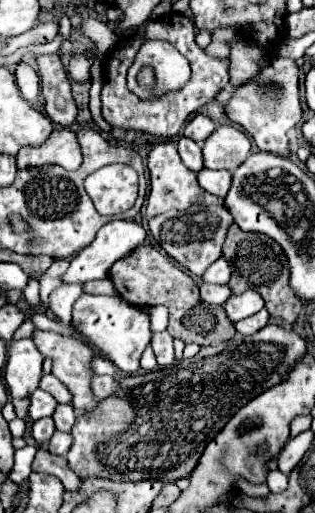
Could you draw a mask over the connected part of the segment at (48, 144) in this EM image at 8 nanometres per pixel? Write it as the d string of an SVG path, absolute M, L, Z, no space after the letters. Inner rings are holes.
M60 127L54 129L42 145L22 147L16 155L16 163L20 169L54 163L54 165L62 165L68 171L74 171L80 167L82 155L78 153L74 131L68 127Z

